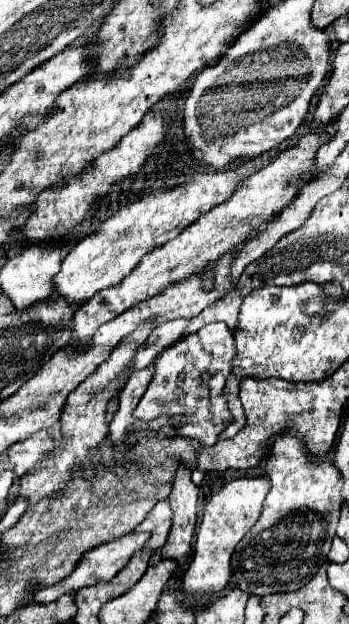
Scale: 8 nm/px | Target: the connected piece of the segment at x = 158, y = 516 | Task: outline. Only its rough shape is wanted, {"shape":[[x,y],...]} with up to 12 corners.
{"shape":[[160,500],[136,526],[148,532],[148,550],[164,546],[170,530],[170,504]]}

